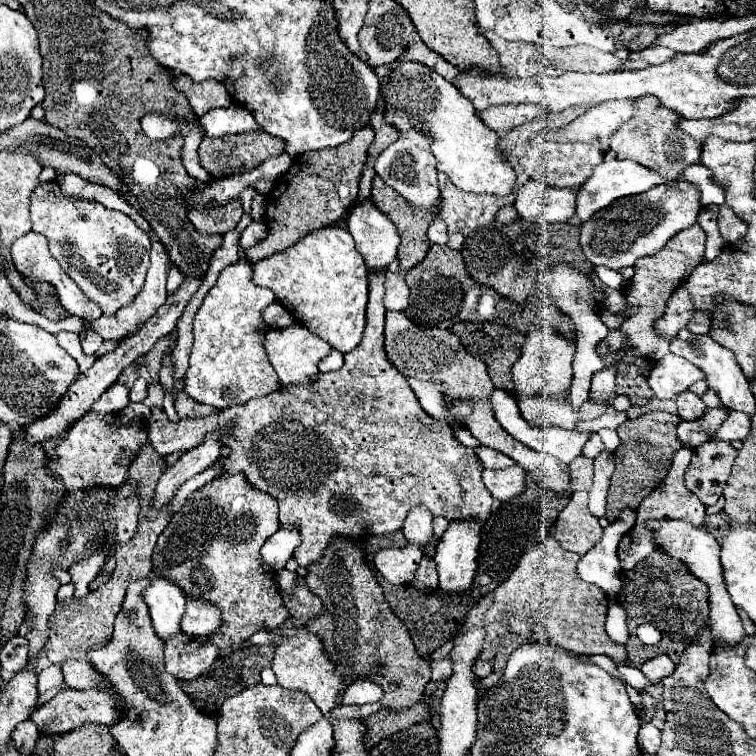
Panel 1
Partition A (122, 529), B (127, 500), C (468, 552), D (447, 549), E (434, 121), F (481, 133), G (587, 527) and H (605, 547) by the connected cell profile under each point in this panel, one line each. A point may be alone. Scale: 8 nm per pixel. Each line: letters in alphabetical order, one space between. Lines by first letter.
A B
C D
E F
G
H

